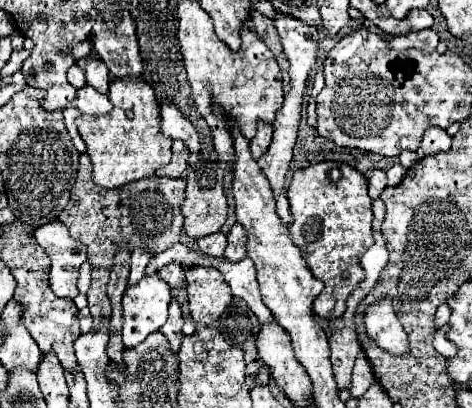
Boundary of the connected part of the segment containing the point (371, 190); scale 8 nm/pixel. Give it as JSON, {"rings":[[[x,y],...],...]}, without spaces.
{"rings":[[[374,170],[372,178],[368,180],[368,194],[372,200],[380,198],[382,190],[386,188],[386,172],[384,170]]]}

